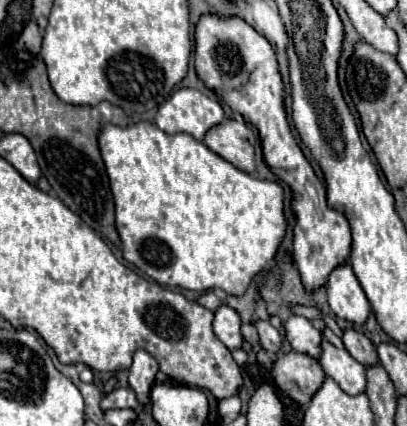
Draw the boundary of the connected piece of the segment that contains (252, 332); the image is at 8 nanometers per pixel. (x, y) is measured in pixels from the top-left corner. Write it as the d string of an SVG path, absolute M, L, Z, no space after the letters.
M244 324L240 330L242 330L242 336L244 336L244 340L252 344L252 350L254 350L254 352L258 352L262 346L260 346L260 342L258 342L258 334L256 334L256 328L254 328L252 324Z

